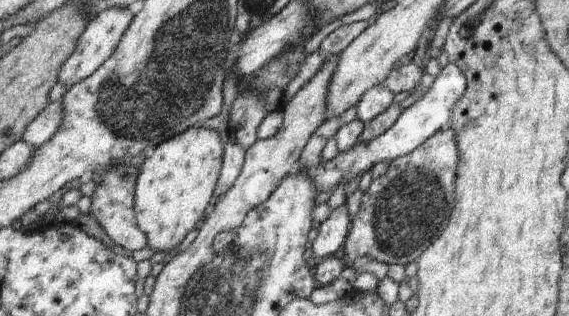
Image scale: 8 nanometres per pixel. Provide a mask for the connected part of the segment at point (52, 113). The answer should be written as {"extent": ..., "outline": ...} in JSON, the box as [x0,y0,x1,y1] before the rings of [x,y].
{"extent":[22,102,63,148],"outline":[[[62,102],[48,103],[46,108],[26,127],[22,139],[34,148],[39,148],[60,129],[63,118]]]}

